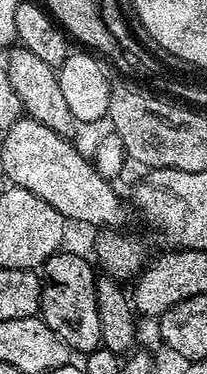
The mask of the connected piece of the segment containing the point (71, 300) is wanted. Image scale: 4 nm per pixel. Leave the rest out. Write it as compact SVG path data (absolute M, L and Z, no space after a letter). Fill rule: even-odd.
M56 252L45 260L41 267L43 291L41 292L41 304L39 314L53 332L72 351L81 352L80 355L92 354L94 350L102 347L101 340L101 316L97 312L97 292L95 291L95 279L97 270L90 266L79 254L63 254Z

